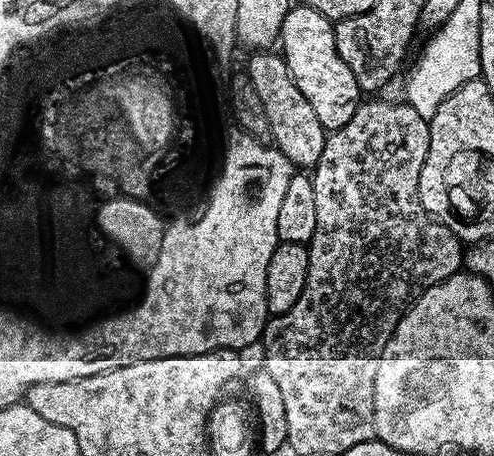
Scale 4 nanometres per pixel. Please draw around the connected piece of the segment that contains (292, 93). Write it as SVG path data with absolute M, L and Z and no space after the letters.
M257 51L252 54L247 74L251 86L259 95L269 124L272 144L298 170L309 171L319 163L327 131L319 123L311 103L307 103L303 91L295 87L295 79L287 67L284 56L277 51Z

